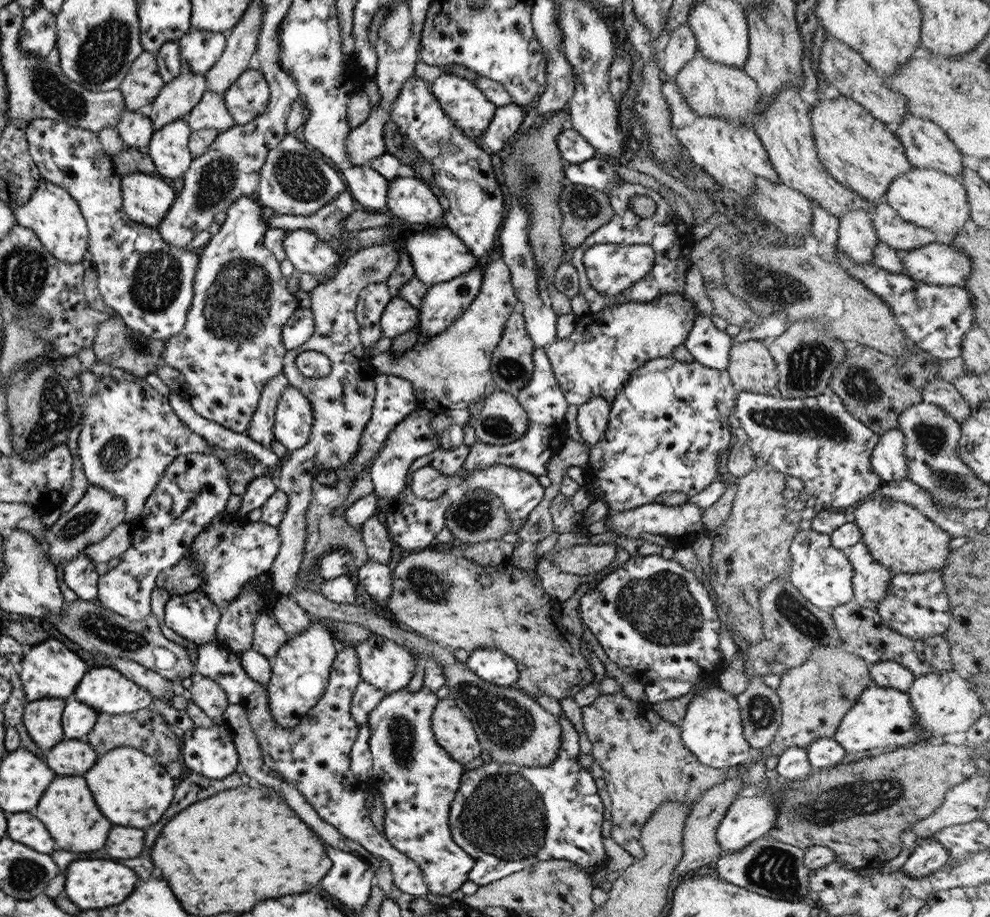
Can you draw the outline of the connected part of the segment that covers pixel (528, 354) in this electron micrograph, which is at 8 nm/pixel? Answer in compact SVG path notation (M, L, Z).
M514 311L491 355L490 373L499 391L516 397L533 374L534 342L528 336L522 313Z

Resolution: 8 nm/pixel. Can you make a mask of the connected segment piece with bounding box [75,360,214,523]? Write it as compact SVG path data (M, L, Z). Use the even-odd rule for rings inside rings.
M96 360L94 364L90 366L90 368L82 367L81 372L75 379L75 383L77 383L77 392L78 388L81 391L81 406L84 407L84 409L81 409L81 432L79 433L77 439L77 454L82 462L84 474L89 484L108 490L108 492L118 496L124 502L126 509L126 522L132 523L134 520L140 517L146 500L150 497L150 494L152 494L154 491L154 487L156 487L158 482L160 482L166 467L172 463L172 461L177 461L178 458L186 454L208 454L208 456L214 455L214 449L212 449L212 445L204 440L204 438L201 438L198 434L196 434L196 432L192 432L192 430L190 430L190 428L188 428L184 422L181 422L180 418L174 413L172 406L170 406L169 398L162 396L158 390L154 390L154 388L152 388L152 386L146 382L144 377L135 376L133 373L127 372L122 368L115 368L114 366L109 366L108 364L103 364L103 362Z

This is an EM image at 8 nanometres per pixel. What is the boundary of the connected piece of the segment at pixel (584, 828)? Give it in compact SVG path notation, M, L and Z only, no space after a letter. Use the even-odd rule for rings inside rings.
M564 713L558 718L562 744L558 758L552 764L526 768L518 764L498 764L492 760L489 764L484 763L462 773L460 788L450 807L448 824L455 844L475 860L469 880L479 887L545 860L571 860L591 875L606 868L608 858L602 843L604 804L598 795L596 779L577 760L581 752L578 731Z

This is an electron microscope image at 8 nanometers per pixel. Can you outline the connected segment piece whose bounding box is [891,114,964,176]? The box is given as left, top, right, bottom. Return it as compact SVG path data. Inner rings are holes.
M906 114L902 124L891 127L898 140L902 143L910 165L915 168L935 169L939 172L950 174L950 176L961 176L963 173L962 157L958 147L952 139L944 132L941 126L930 122L926 118Z

